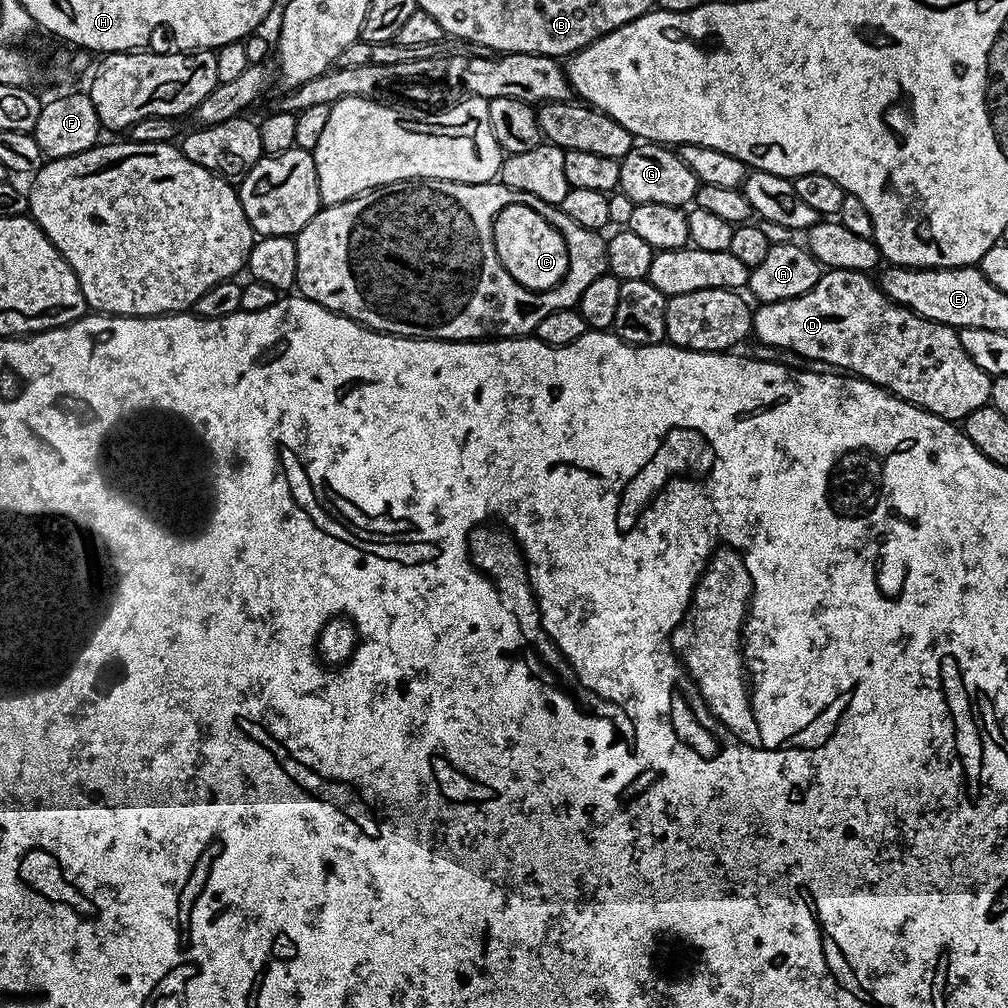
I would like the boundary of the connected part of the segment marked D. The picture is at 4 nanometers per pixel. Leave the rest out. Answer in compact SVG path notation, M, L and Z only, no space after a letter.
M830 268L820 275L818 282L814 287L810 290L806 290L806 294L802 294L798 298L783 300L782 302L760 304L752 313L752 332L756 339L760 340L762 343L768 343L770 346L786 347L788 350L805 355L806 358L818 358L825 362L832 362L835 365L842 366L845 373L851 374L862 380L868 380L871 384L877 384L880 388L884 389L885 392L900 397L900 399L908 404L915 404L917 408L924 408L930 414L942 417L943 420L963 422L970 413L985 407L992 399L993 377L987 376L981 368L974 366L974 362L968 357L966 350L962 350L959 331L951 328L949 324L934 322L930 318L922 318L918 313L911 312L909 308L904 308L901 304L894 303L894 301L880 288L879 283L866 272Z

